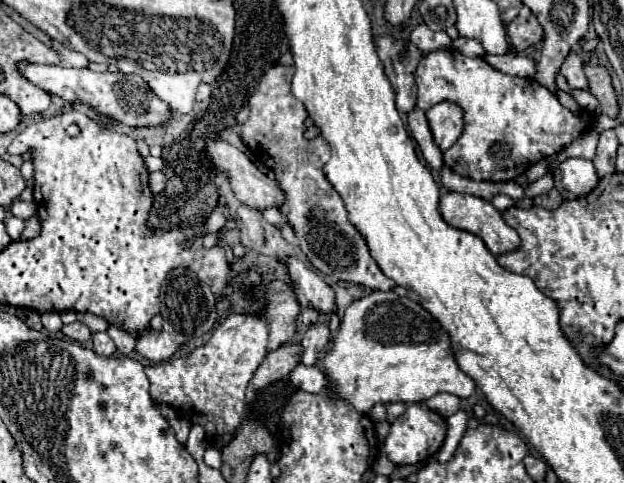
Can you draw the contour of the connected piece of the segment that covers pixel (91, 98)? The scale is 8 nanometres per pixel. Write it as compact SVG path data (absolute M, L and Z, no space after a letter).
M21 63L19 71L37 87L45 89L51 95L61 97L67 103L83 103L89 105L93 111L107 115L121 125L127 127L159 127L171 121L171 109L165 101L161 101L149 85L139 75L125 75L125 73L95 73L91 69L69 69L59 65L33 65Z

